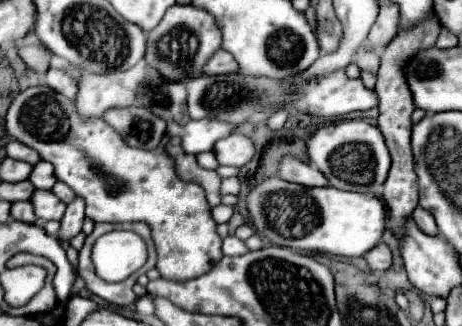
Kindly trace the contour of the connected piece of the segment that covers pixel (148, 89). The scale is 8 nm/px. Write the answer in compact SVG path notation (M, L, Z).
M147 68L147 78L137 86L139 106L151 110L165 122L185 124L187 118L187 88L181 80L167 80L155 68Z

